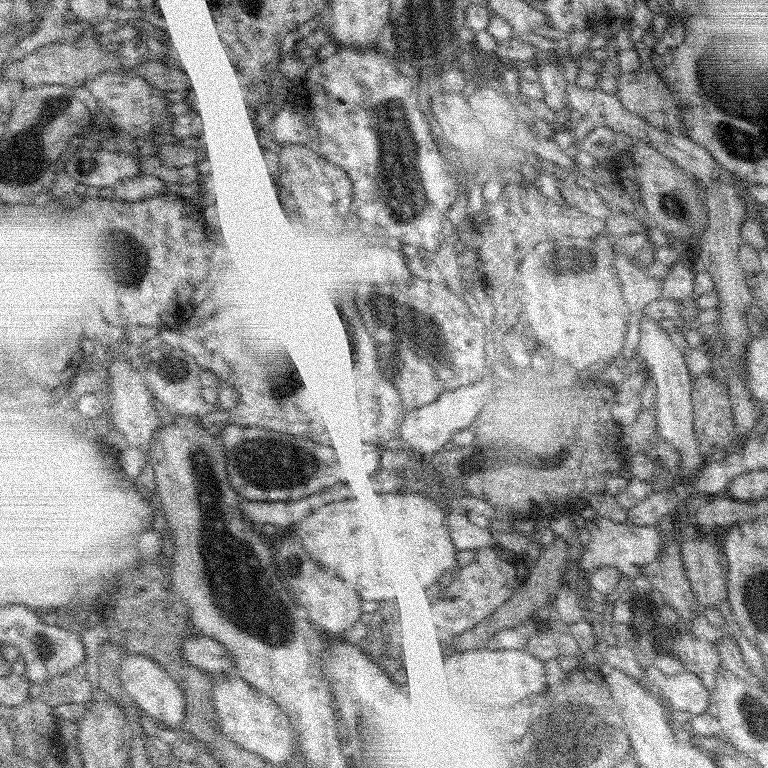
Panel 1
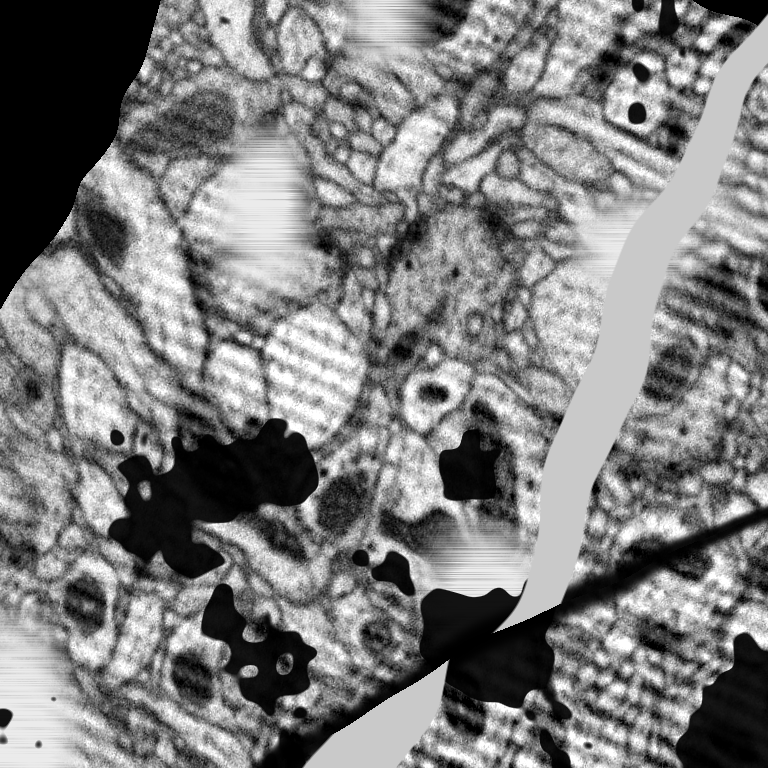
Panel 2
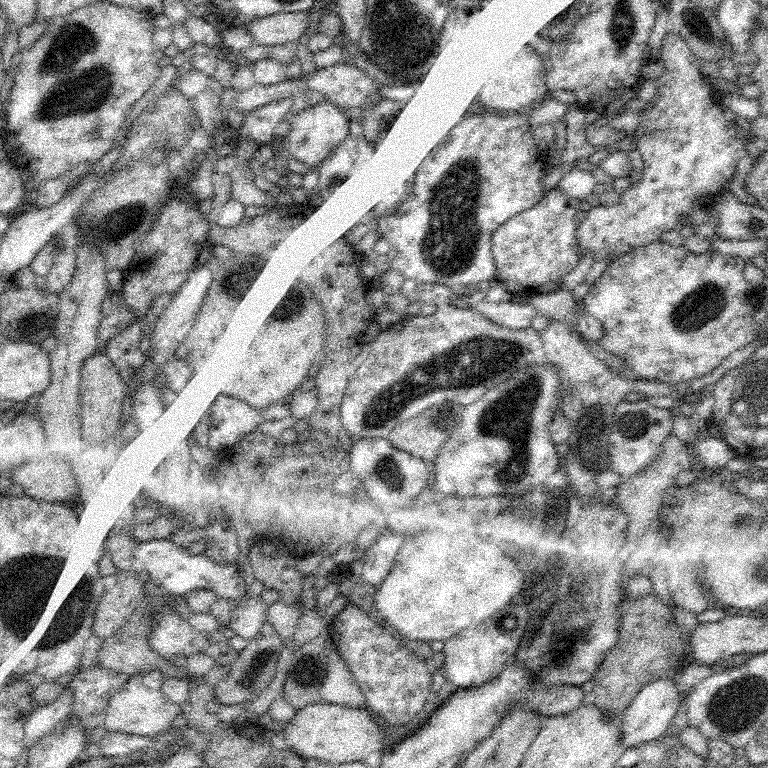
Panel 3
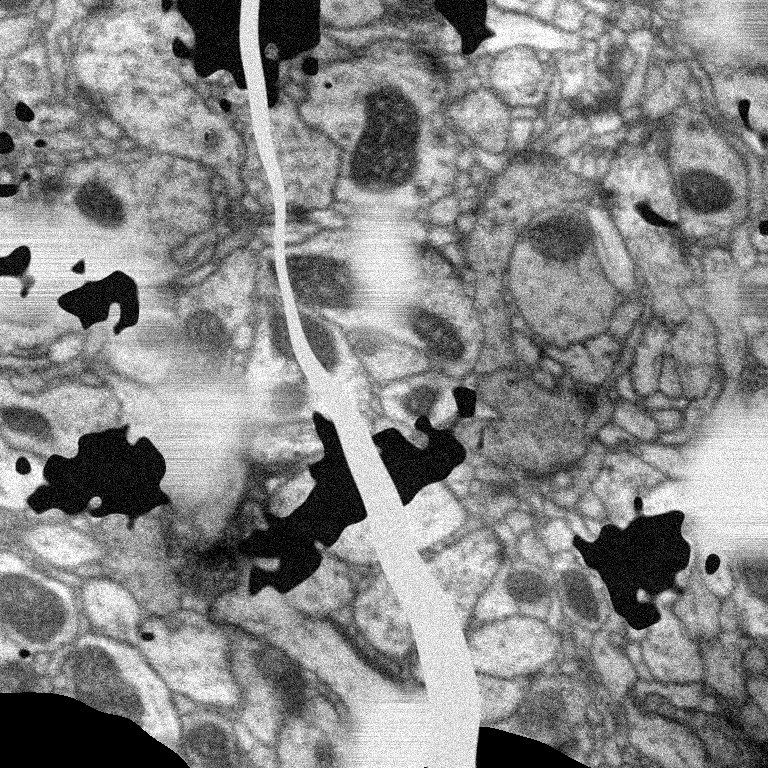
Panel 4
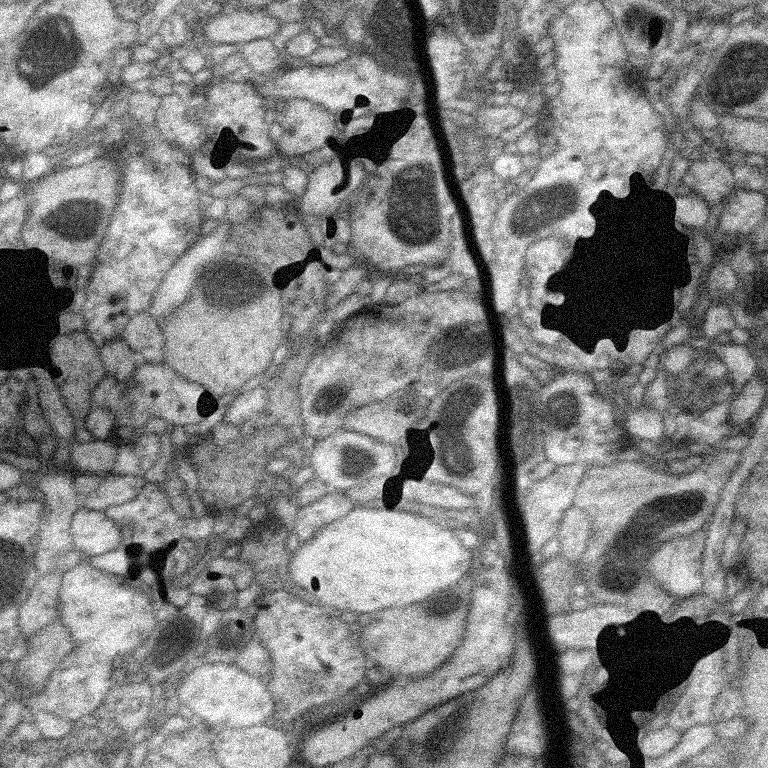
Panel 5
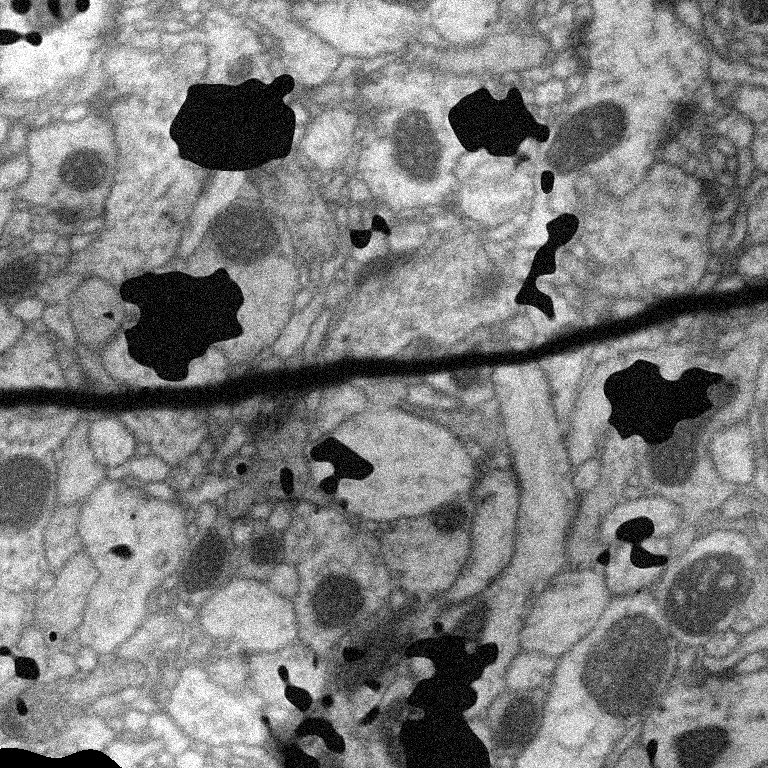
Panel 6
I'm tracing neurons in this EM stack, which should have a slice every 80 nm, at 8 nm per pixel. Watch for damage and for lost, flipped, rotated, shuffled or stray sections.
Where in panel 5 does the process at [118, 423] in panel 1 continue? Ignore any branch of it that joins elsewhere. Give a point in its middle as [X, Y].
[549, 498]

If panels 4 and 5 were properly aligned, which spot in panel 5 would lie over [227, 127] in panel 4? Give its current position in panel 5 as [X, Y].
[515, 200]

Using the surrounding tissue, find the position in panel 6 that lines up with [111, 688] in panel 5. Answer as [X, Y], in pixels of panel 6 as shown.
[145, 612]

